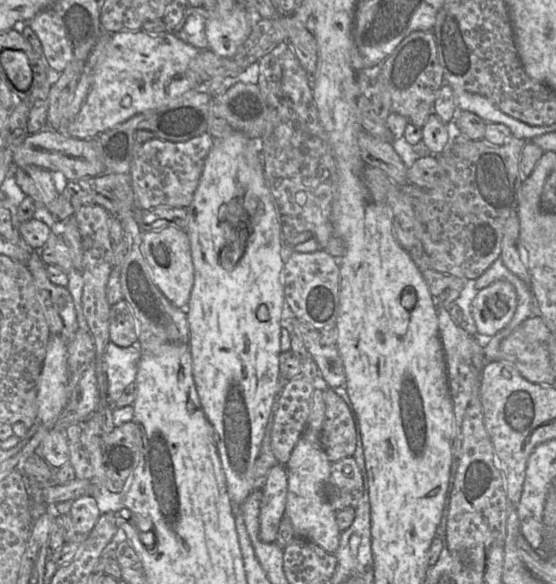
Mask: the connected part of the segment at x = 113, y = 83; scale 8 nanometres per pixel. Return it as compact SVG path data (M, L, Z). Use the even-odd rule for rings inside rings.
M142 30L111 34L111 39L98 60L93 83L80 112L67 125L66 135L77 139L92 139L102 132L126 122L135 115L153 111L167 105L184 93L204 86L204 82L191 69L190 64L200 50L175 34L147 33Z

